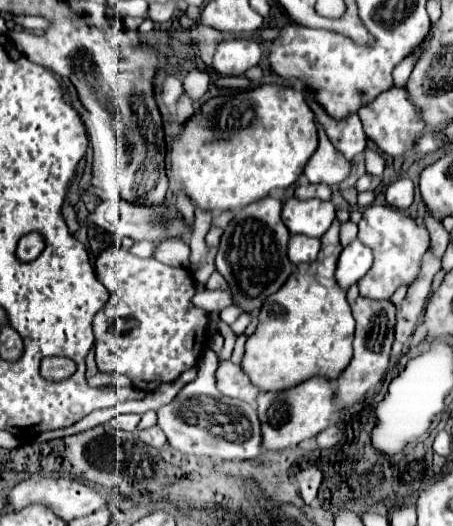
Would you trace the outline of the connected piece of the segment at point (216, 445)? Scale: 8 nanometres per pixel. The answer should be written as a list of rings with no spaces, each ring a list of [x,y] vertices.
[[[206,349],[200,359],[196,381],[184,385],[172,403],[158,409],[158,425],[166,433],[168,443],[186,455],[220,461],[254,459],[262,451],[262,431],[256,407],[222,395],[214,381],[216,367],[218,355]]]

